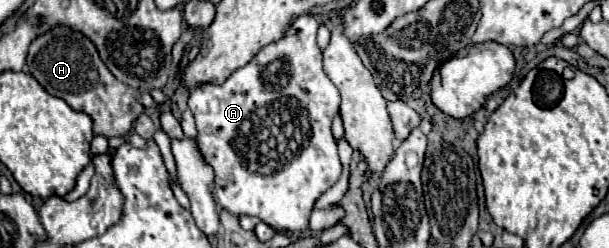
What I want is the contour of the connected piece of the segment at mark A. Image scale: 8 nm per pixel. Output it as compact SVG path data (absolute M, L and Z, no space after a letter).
M300 16L278 42L264 46L246 66L234 70L222 84L200 84L188 106L196 118L196 146L212 166L212 196L230 214L256 216L276 232L304 232L316 200L338 182L342 164L332 136L332 120L340 110L340 92L322 70L322 50L316 44L318 20Z

